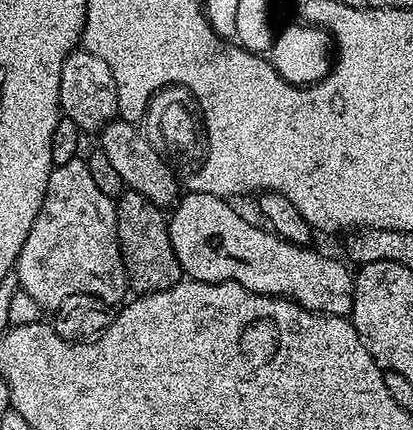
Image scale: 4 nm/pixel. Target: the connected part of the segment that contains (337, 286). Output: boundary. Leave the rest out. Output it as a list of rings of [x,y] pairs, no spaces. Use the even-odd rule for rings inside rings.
[[[188,191],[181,194],[178,202],[171,208],[168,232],[185,276],[205,281],[215,277],[219,282],[237,283],[259,295],[279,295],[308,311],[317,311],[319,315],[347,316],[351,312],[354,275],[351,270],[348,272],[349,264],[343,258],[331,259],[330,256],[315,251],[315,246],[300,247],[281,239],[263,226],[255,227],[228,203],[231,202],[227,198],[210,192]]]

